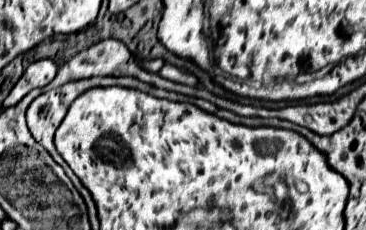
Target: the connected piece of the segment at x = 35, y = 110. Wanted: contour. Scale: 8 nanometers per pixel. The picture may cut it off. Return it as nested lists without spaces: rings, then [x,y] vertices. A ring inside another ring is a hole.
[[[98,77],[92,79],[82,79],[82,81],[72,81],[66,83],[58,89],[48,89],[44,91],[40,97],[36,97],[28,111],[26,111],[26,121],[28,121],[28,129],[32,133],[32,137],[52,155],[52,159],[66,169],[68,177],[72,179],[72,183],[78,183],[80,179],[70,171],[70,167],[64,163],[64,159],[58,155],[56,147],[54,147],[54,133],[58,129],[58,125],[62,123],[70,103],[82,95],[84,91],[92,89],[98,85]]]

